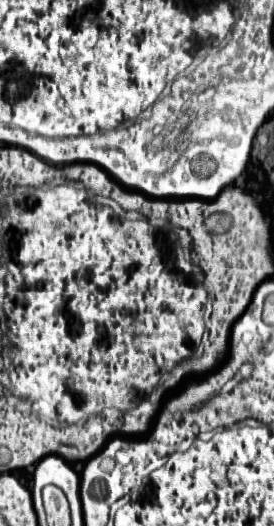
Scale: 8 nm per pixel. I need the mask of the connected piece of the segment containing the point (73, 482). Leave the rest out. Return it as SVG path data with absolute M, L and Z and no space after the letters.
M55 454L45 456L35 468L33 482L35 482L35 486L55 484L65 492L65 496L79 498L79 476L73 472L73 468L61 456L55 456Z

